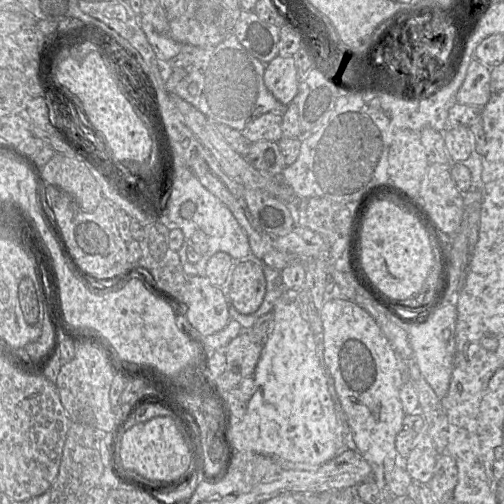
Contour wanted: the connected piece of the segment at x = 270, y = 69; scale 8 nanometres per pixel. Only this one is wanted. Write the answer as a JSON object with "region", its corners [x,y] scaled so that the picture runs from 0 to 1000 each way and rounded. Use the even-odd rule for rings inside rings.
{"region":[[[558,109],[526,127],[522,157],[534,183],[565,210],[587,192],[597,163],[581,111]]]}

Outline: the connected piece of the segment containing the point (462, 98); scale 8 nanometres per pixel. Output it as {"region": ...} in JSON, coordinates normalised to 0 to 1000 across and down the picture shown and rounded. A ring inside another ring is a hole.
{"region":[[[944,113],[935,121],[927,147],[905,188],[905,204],[958,214],[972,196],[972,133]]]}

